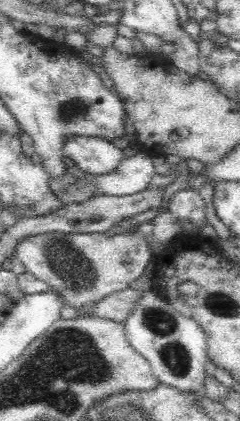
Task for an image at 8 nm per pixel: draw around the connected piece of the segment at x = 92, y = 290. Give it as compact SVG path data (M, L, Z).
M52 232L40 234L40 236L34 236L26 242L22 242L16 252L18 252L18 260L26 268L26 271L32 274L36 280L48 284L48 290L52 291L54 295L58 295L62 306L74 311L74 319L102 319L96 313L97 304L110 298L114 293L130 289L130 283L144 275L150 260L152 260L143 236L138 236L138 238L120 235L107 237L102 233Z

